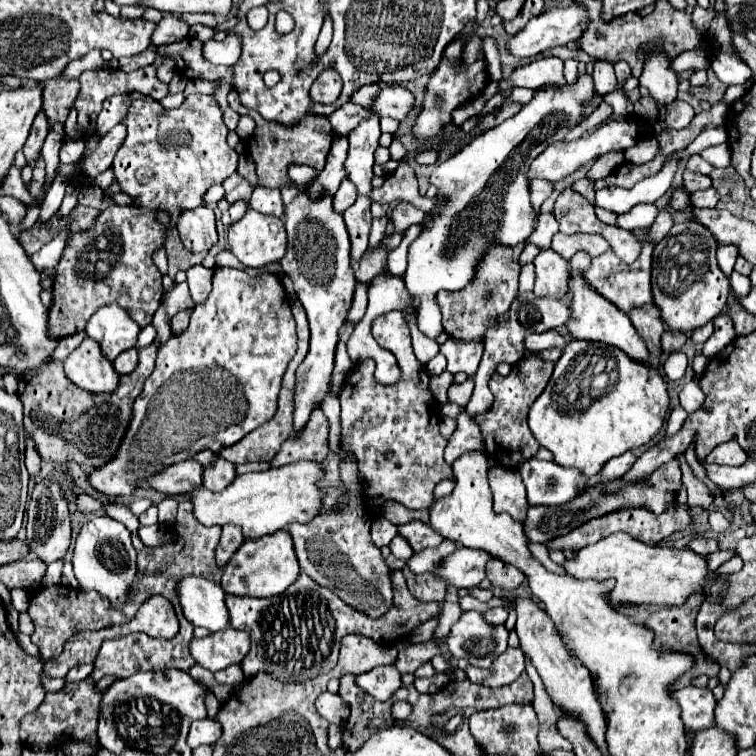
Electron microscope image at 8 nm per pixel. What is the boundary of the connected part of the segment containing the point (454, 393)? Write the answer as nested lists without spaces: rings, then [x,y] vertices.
[[[472,377],[466,379],[464,383],[452,383],[447,393],[448,401],[456,401],[460,407],[464,407],[472,395],[472,389],[474,389],[474,381]]]

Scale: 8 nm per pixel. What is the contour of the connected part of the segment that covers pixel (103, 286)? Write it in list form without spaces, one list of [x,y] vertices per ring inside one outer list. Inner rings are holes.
[[[188,95],[178,109],[164,109],[160,101],[152,97],[136,99],[130,105],[124,123],[128,135],[114,157],[112,169],[116,173],[116,181],[121,191],[130,195],[135,205],[110,205],[96,217],[90,229],[74,233],[66,243],[62,259],[56,265],[56,277],[52,285],[52,307],[48,311],[48,335],[56,339],[82,331],[88,323],[88,317],[92,317],[92,313],[96,313],[100,305],[110,303],[118,303],[120,307],[124,307],[140,327],[150,325],[164,293],[162,273],[158,273],[158,267],[152,261],[152,253],[160,245],[164,245],[166,231],[176,225],[176,217],[182,213],[182,209],[194,209],[204,205],[202,195],[206,193],[206,189],[214,183],[222,183],[236,171],[238,165],[238,155],[232,147],[226,145],[228,129],[224,127],[220,107],[216,105],[212,95]],[[154,209],[168,209],[172,213],[170,227],[156,223]]]

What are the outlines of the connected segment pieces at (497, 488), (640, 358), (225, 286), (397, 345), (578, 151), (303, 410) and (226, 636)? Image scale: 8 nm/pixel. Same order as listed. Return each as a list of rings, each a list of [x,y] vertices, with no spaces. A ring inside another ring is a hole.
[[[496,467],[488,475],[490,489],[494,495],[494,509],[496,513],[510,513],[516,521],[524,521],[526,511],[528,511],[528,501],[524,497],[526,489],[524,483],[520,481],[520,473],[516,469],[508,467]]]
[[[570,277],[570,285],[568,289],[572,291],[572,317],[568,321],[568,329],[576,339],[586,339],[586,341],[598,341],[598,343],[608,343],[620,351],[624,351],[630,359],[648,365],[650,363],[650,353],[644,345],[644,341],[640,339],[640,335],[636,333],[634,325],[630,323],[628,315],[620,309],[616,309],[616,305],[612,305],[610,301],[604,301],[604,297],[596,295],[596,291],[588,289],[588,283],[582,277]]]
[[[216,267],[212,273],[212,291],[208,295],[206,301],[198,303],[190,315],[190,327],[180,333],[174,335],[166,345],[162,345],[158,349],[158,359],[156,359],[156,367],[152,371],[152,375],[146,379],[142,393],[136,397],[134,401],[134,417],[132,417],[132,425],[124,437],[124,445],[120,445],[118,455],[104,467],[100,467],[98,471],[94,471],[90,475],[90,483],[108,495],[130,495],[134,491],[134,483],[142,477],[146,477],[144,467],[168,467],[170,463],[178,463],[188,459],[190,455],[198,453],[200,449],[210,449],[210,451],[220,451],[222,447],[234,445],[238,443],[242,437],[246,437],[250,431],[254,431],[256,427],[260,427],[262,423],[266,423],[268,419],[272,419],[272,415],[276,413],[276,397],[280,391],[280,383],[282,383],[282,375],[290,363],[290,359],[296,353],[296,325],[294,325],[294,317],[290,313],[290,305],[284,293],[282,283],[278,281],[276,275],[272,273],[260,273],[258,277],[250,277],[246,271],[240,269],[232,269],[232,267]]]
[[[390,311],[386,315],[380,315],[372,321],[372,335],[378,341],[380,347],[388,349],[390,353],[396,355],[398,367],[400,367],[400,379],[394,385],[380,385],[374,379],[374,361],[372,359],[364,359],[362,365],[354,367],[350,371],[350,375],[346,377],[342,391],[340,391],[340,457],[338,453],[330,453],[322,463],[322,479],[316,483],[318,489],[322,491],[322,507],[320,507],[320,515],[330,513],[330,511],[338,511],[344,505],[344,495],[350,493],[348,487],[342,483],[340,479],[340,461],[342,457],[352,455],[358,463],[358,477],[360,477],[360,489],[364,491],[362,495],[362,503],[364,509],[380,509],[386,501],[398,501],[408,509],[428,509],[432,503],[432,491],[436,487],[436,483],[444,481],[444,479],[454,479],[454,473],[450,469],[450,465],[444,463],[444,449],[448,445],[448,441],[440,435],[438,431],[438,415],[440,415],[440,403],[432,397],[430,389],[428,389],[428,371],[426,367],[422,367],[412,351],[412,341],[410,341],[410,327],[408,327],[408,319],[402,311]]]
[[[626,119],[626,121],[612,121],[598,127],[596,131],[592,131],[588,137],[580,137],[576,141],[570,141],[570,143],[562,143],[558,141],[556,145],[550,145],[544,153],[540,153],[528,173],[526,173],[528,179],[548,179],[548,181],[560,181],[564,179],[566,175],[574,173],[580,165],[592,161],[594,157],[600,157],[604,153],[610,153],[610,151],[626,151],[628,147],[636,145],[636,137],[638,137],[638,131],[640,131],[640,121],[638,119]]]
[[[306,187],[298,197],[284,207],[284,227],[288,233],[288,251],[280,261],[282,271],[292,279],[294,291],[306,309],[310,321],[310,351],[296,373],[296,413],[294,429],[302,429],[312,407],[328,393],[328,381],[334,369],[334,351],[338,331],[344,325],[352,303],[356,279],[350,267],[350,239],[340,213],[332,209],[332,195],[322,195],[318,201],[310,199]]]
[[[232,627],[226,631],[212,633],[204,639],[190,641],[190,653],[194,661],[212,673],[222,671],[230,665],[238,665],[248,651],[250,651],[248,633],[236,631]]]

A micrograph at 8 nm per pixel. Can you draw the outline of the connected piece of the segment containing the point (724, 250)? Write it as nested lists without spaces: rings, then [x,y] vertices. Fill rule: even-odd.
[[[720,245],[718,251],[716,251],[716,261],[718,261],[718,267],[722,269],[724,275],[730,275],[734,271],[734,263],[736,263],[736,247],[734,245]]]

